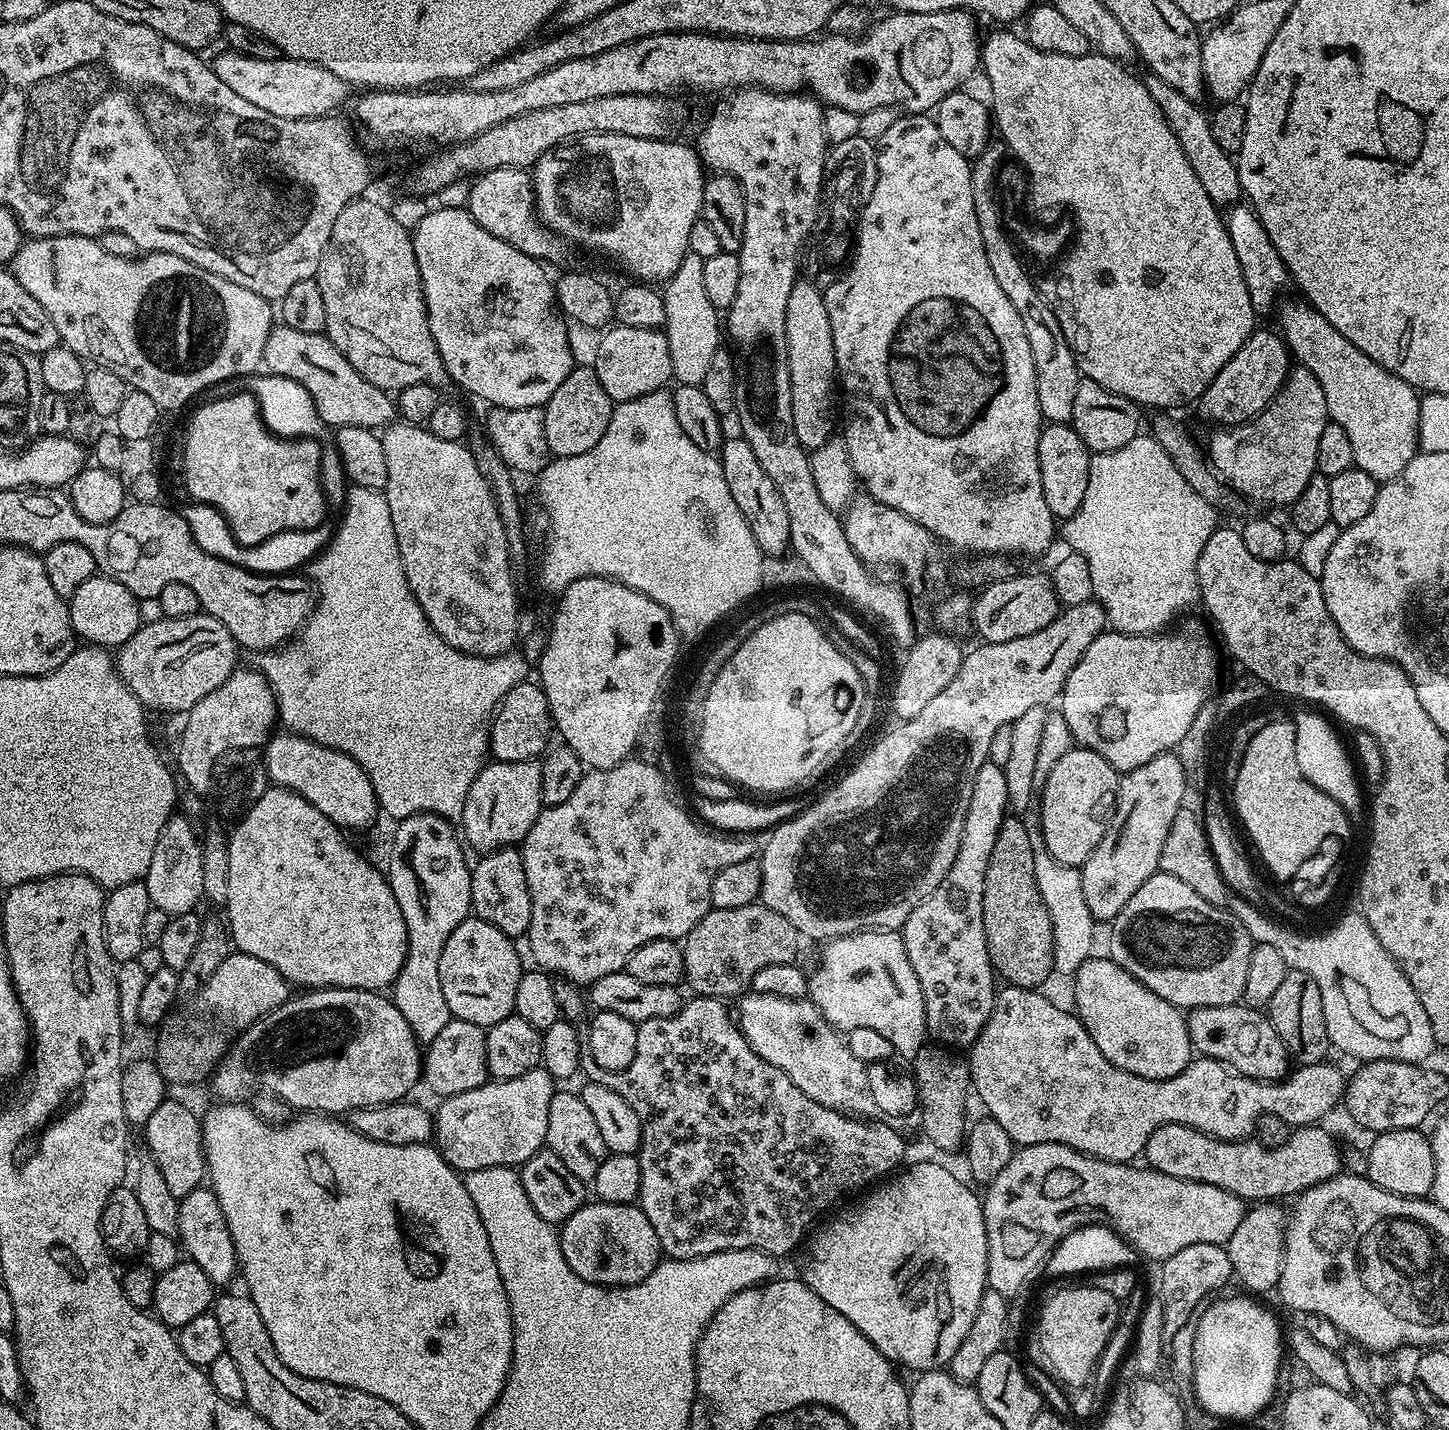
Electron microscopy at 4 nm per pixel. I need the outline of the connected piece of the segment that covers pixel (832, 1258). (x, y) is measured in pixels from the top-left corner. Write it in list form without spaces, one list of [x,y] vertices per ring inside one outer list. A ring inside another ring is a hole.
[[[928,1160],[922,1161],[921,1164],[910,1164],[887,1182],[873,1187],[867,1193],[869,1196],[865,1200],[860,1200],[853,1208],[838,1213],[812,1241],[811,1239],[807,1241],[808,1253],[804,1256],[802,1279],[806,1287],[814,1290],[814,1294],[818,1294],[822,1302],[826,1302],[826,1306],[834,1306],[834,1310],[838,1310],[842,1318],[858,1326],[858,1330],[862,1330],[862,1334],[866,1334],[866,1338],[870,1338],[870,1342],[874,1342],[877,1350],[886,1359],[892,1361],[893,1365],[901,1369],[902,1367],[913,1368],[913,1373],[919,1374],[948,1365],[954,1358],[954,1350],[958,1350],[966,1334],[970,1334],[970,1326],[974,1326],[974,1314],[978,1314],[978,1306],[988,1288],[988,1239],[986,1238],[984,1206],[977,1193],[975,1196],[950,1169],[943,1168],[940,1164],[931,1164]]]

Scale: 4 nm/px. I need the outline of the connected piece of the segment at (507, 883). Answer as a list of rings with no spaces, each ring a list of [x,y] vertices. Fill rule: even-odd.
[[[515,847],[499,848],[479,857],[472,868],[470,882],[470,898],[472,912],[480,920],[490,922],[490,926],[498,926],[502,934],[513,938],[523,937],[530,926],[532,903],[530,902],[530,886],[526,886],[526,870],[522,866],[522,858]]]

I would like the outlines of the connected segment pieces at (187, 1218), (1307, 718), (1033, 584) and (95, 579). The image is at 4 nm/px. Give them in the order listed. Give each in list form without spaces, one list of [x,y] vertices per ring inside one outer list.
[[[211,1187],[195,1188],[190,1194],[179,1197],[178,1210],[178,1243],[186,1253],[187,1259],[193,1260],[210,1278],[213,1286],[228,1284],[237,1279],[238,1265],[234,1238],[230,1238],[230,1226],[226,1226],[226,1218],[222,1214],[222,1206],[218,1206],[218,1198]]]
[[[1305,709],[1292,718],[1295,726],[1295,754],[1299,769],[1315,788],[1322,790],[1328,797],[1338,802],[1340,808],[1347,813],[1350,824],[1358,826],[1362,820],[1362,794],[1355,763],[1326,720],[1328,718],[1319,711]]]
[[[1017,574],[1014,576],[1007,576],[1005,580],[991,581],[980,592],[980,597],[977,595],[972,601],[972,627],[975,635],[980,635],[979,638],[985,644],[993,644],[994,642],[1011,642],[1014,638],[1026,638],[1026,634],[1035,634],[1038,630],[1042,630],[1042,626],[1050,626],[1050,622],[1054,622],[1054,618],[1059,616],[1062,611],[1062,605],[1060,599],[1054,594],[1054,586],[1051,579],[1047,575],[1044,576],[1023,576],[1023,574]]]
[[[97,574],[86,578],[68,600],[68,613],[72,629],[81,641],[105,650],[119,649],[141,626],[140,600],[114,578]]]

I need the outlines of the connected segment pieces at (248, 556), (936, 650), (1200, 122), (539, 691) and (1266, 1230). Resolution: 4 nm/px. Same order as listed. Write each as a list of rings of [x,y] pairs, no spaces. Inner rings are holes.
[[[188,502],[188,505],[182,508],[181,516],[190,526],[190,532],[202,550],[206,550],[207,553],[214,554],[216,558],[222,558],[223,561],[228,561],[232,565],[242,566],[244,569],[257,572],[260,575],[283,575],[299,569],[296,567],[304,562],[305,564],[309,563],[323,551],[325,545],[331,540],[332,533],[331,527],[323,524],[310,529],[310,531],[284,531],[282,534],[276,534],[273,538],[268,538],[261,544],[246,547],[237,542],[225,516],[214,506]]]
[[[932,630],[929,636],[923,636],[905,651],[909,652],[905,654],[896,672],[896,681],[892,684],[892,708],[900,720],[914,718],[914,714],[919,714],[938,693],[946,690],[954,674],[958,674],[966,655],[965,649],[960,649],[959,639],[945,636],[939,630]]]
[[[1151,74],[1143,77],[1146,90],[1150,90],[1150,98],[1158,102],[1158,110],[1162,110],[1162,118],[1166,118],[1166,126],[1178,138],[1178,146],[1182,146],[1182,154],[1186,154],[1186,162],[1198,174],[1198,182],[1202,182],[1202,190],[1212,199],[1217,206],[1231,206],[1241,199],[1242,189],[1236,161],[1218,142],[1214,142],[1214,134],[1210,134],[1209,113],[1203,112],[1195,101],[1186,98],[1184,94],[1178,94],[1172,86],[1166,86],[1162,78]],[[1224,204],[1224,205],[1223,205]]]
[[[525,682],[514,686],[514,690],[504,696],[504,701],[496,709],[490,721],[488,744],[496,760],[526,762],[543,757],[551,736],[554,736],[554,725],[546,694],[539,683]]]
[[[1260,1202],[1255,1206],[1249,1207],[1245,1211],[1242,1222],[1238,1222],[1234,1234],[1230,1234],[1226,1245],[1228,1257],[1230,1258],[1230,1266],[1232,1267],[1233,1277],[1238,1281],[1241,1280],[1245,1284],[1247,1291],[1252,1294],[1260,1294],[1256,1292],[1268,1292],[1277,1287],[1280,1283],[1280,1271],[1282,1270],[1282,1262],[1284,1261],[1284,1229],[1286,1227],[1286,1212],[1280,1209],[1281,1205],[1276,1202]]]

